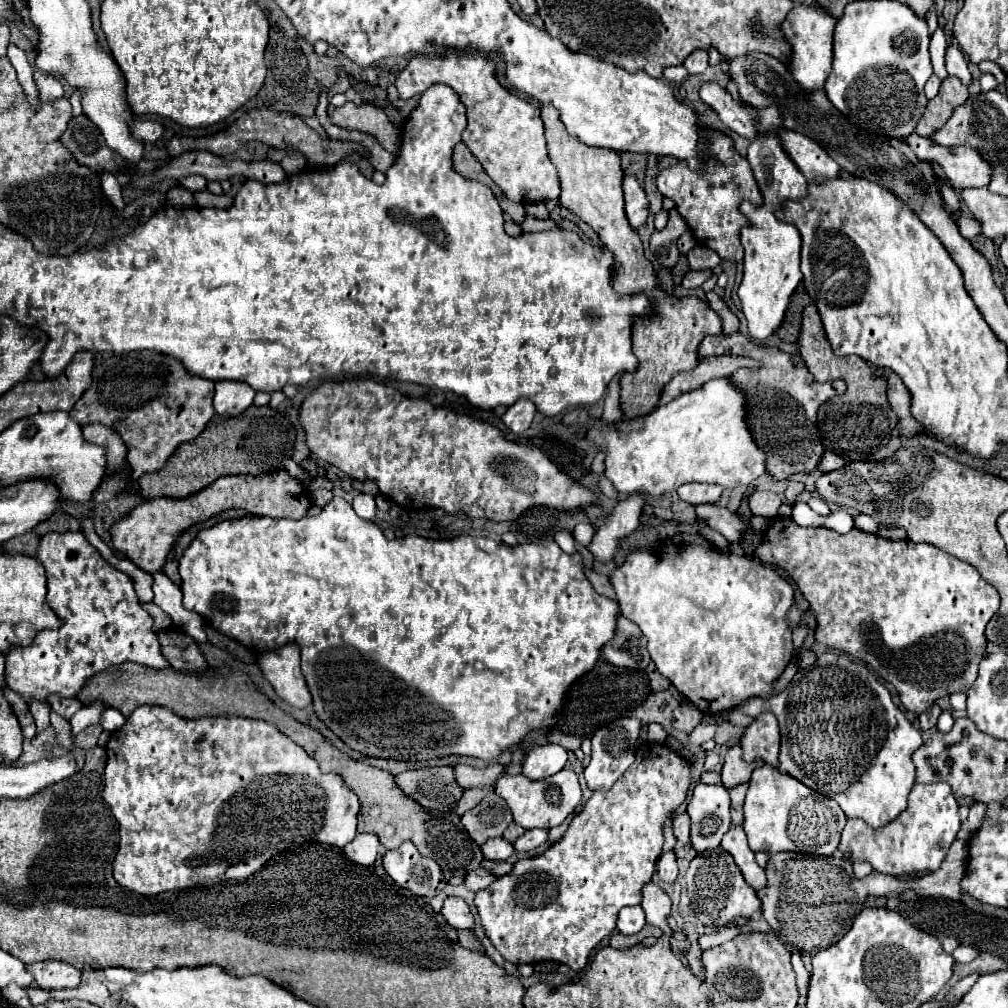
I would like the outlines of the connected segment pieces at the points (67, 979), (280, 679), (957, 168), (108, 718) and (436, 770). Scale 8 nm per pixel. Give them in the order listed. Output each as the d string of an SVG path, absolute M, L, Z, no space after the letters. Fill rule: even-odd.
M61 961L31 963L27 965L27 971L33 973L37 985L43 989L71 989L81 981L81 971Z
M281 645L275 651L265 651L259 655L259 667L265 675L265 679L273 685L273 689L277 691L277 695L287 701L293 707L307 707L311 703L311 693L307 689L305 677L301 673L301 665L299 665L299 645Z
M911 133L905 137L905 143L913 149L913 153L923 159L941 165L945 177L953 185L953 189L961 187L983 187L989 183L993 175L993 167L981 157L981 151L975 147L941 147L933 145L929 137L921 137Z
M105 709L105 713L101 715L101 727L103 727L103 731L113 733L113 731L117 731L123 723L125 723L125 717L123 717L117 709Z
M425 767L395 775L399 787L427 809L453 811L463 797L463 787L455 781L453 767Z

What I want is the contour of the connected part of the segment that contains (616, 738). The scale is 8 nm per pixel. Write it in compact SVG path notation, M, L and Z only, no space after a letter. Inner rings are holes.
M633 717L627 719L617 719L605 727L601 727L595 735L593 735L593 753L591 753L591 761L585 767L585 781L589 785L589 789L601 789L601 787L611 787L617 777L629 769L629 765L635 761L635 741L639 737L641 731L641 723Z

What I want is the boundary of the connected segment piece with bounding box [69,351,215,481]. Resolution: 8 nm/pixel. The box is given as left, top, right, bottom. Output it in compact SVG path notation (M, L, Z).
M131 351L131 353L97 353L95 355L95 367L93 367L93 383L91 387L81 395L81 399L75 403L73 411L69 411L71 419L75 419L79 425L85 425L89 421L99 421L109 427L113 427L125 441L129 453L127 461L133 467L133 479L137 481L143 473L159 471L167 459L173 455L173 451L185 443L195 439L207 425L207 421L215 415L213 409L213 381L189 375L185 367L167 355L155 353L155 351Z

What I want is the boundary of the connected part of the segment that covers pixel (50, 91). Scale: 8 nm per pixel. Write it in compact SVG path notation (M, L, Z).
M36 69L33 72L34 80L42 101L48 103L64 95L63 85L54 75Z

